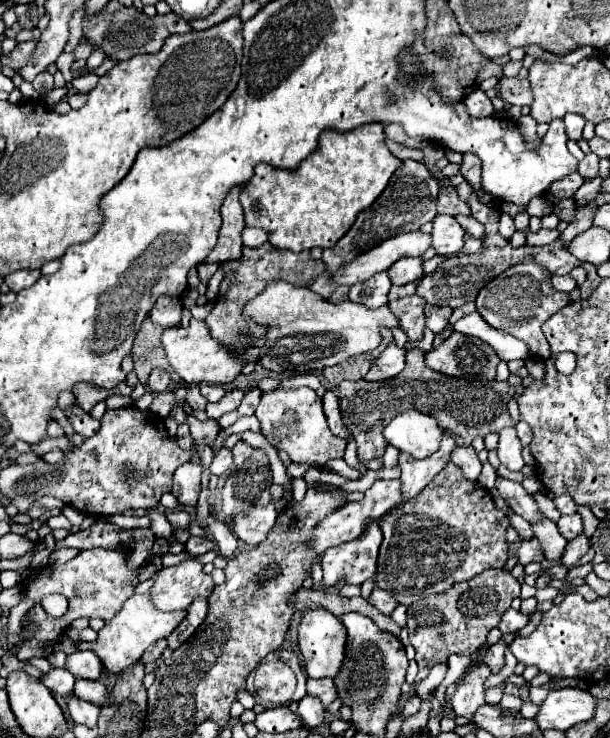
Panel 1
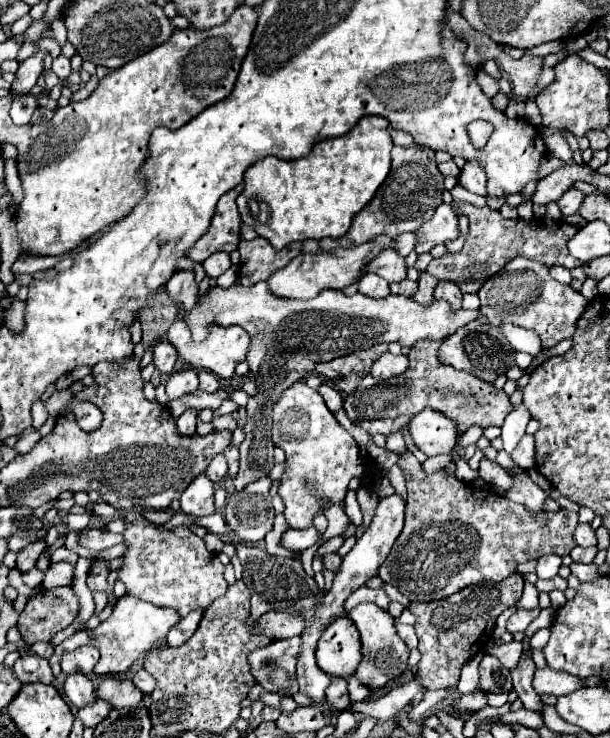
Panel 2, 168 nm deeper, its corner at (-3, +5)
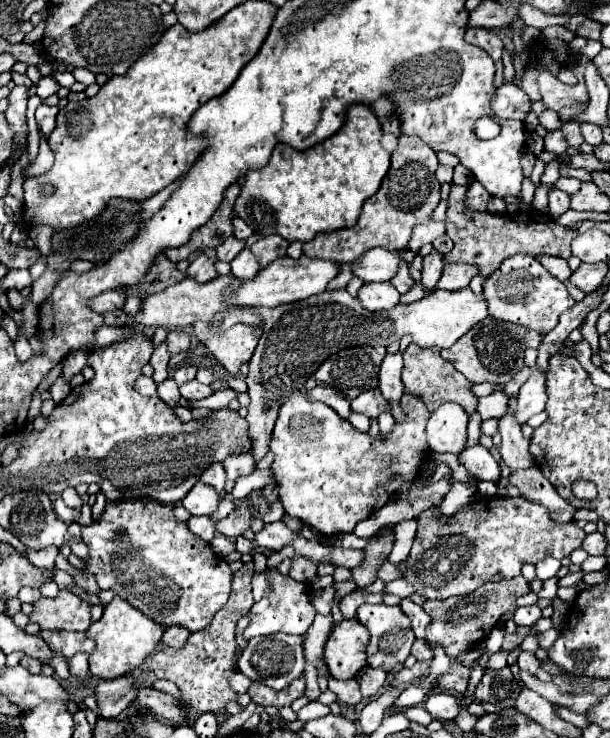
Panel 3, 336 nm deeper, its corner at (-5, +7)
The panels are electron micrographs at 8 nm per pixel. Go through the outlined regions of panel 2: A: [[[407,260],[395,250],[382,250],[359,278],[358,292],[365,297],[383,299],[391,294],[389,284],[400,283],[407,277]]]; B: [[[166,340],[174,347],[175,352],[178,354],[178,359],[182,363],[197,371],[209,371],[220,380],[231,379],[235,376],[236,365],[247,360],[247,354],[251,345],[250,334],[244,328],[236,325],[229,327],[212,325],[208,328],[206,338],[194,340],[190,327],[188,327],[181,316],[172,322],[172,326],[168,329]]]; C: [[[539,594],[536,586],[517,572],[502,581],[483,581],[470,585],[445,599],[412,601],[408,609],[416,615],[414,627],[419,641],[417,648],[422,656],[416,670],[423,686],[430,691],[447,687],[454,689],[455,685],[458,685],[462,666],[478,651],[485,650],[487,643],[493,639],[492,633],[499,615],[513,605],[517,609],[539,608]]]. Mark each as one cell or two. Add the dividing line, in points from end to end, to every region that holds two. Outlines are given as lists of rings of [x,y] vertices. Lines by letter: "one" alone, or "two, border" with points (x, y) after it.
A: two, border (363, 274), (365, 272), (375, 272), (389, 283)
B: one
C: two, border (523, 578), (522, 593), (515, 605)

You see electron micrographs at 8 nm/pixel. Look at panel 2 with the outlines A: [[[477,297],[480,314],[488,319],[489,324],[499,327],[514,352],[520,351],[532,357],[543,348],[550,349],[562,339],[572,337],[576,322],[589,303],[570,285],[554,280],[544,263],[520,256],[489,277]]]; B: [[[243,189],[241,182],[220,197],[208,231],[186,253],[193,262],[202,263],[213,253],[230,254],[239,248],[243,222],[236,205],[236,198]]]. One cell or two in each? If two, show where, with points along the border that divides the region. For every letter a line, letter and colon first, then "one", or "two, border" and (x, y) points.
A: two, border (497, 325), (508, 322), (531, 329), (535, 332), (543, 347)
B: one

